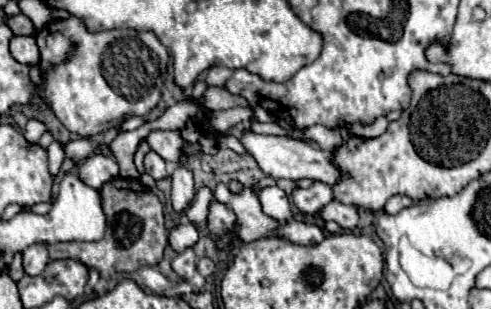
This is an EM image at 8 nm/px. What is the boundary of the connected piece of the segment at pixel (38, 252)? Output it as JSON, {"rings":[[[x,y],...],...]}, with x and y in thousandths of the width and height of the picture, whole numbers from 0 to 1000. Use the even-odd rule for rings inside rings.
{"rings":[[[73,786],[73,793],[61,793],[57,806],[45,812],[49,825],[49,877],[57,890],[77,890],[94,871],[102,832],[98,832],[98,806],[94,806],[94,786]]]}

